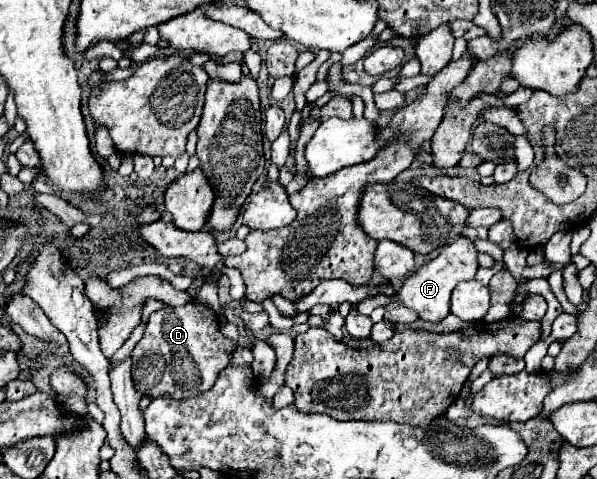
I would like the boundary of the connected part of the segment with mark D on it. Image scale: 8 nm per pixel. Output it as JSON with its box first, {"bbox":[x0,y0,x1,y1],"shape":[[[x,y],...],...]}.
{"bbox":[132,301,238,399],"shape":[[[194,301],[186,303],[184,307],[164,307],[164,309],[150,315],[146,333],[132,351],[132,361],[134,361],[132,381],[134,381],[134,387],[136,387],[138,393],[148,395],[148,397],[170,395],[170,397],[176,397],[176,399],[184,399],[184,397],[200,395],[200,393],[212,389],[218,373],[230,363],[230,357],[232,357],[236,347],[238,347],[238,341],[226,339],[220,333],[218,317],[210,307],[206,307],[202,303],[194,303]]]}

